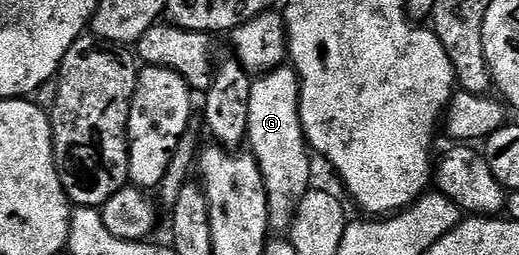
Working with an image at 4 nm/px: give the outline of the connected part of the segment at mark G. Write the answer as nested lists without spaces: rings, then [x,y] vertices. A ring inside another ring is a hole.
[[[289,66],[260,75],[251,85],[249,98],[249,130],[247,144],[258,162],[266,186],[268,227],[277,234],[286,233],[296,216],[302,198],[312,187],[309,145],[299,120],[299,77]]]

